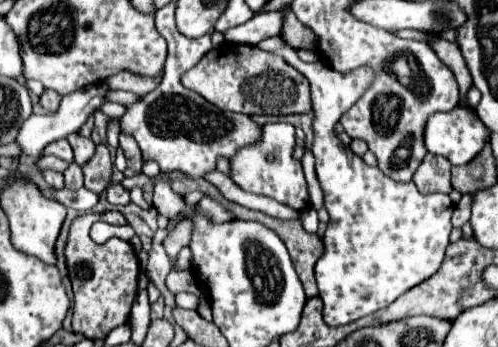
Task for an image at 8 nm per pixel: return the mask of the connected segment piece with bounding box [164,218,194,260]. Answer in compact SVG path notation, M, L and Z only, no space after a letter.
M184 219L178 223L173 233L168 235L164 240L164 248L168 252L168 256L174 260L176 254L180 252L180 248L183 248L189 244L192 228L192 219Z

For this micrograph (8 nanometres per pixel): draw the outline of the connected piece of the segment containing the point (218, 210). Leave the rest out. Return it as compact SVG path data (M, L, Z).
M208 196L199 201L198 209L208 212L212 222L228 222L228 220L234 220L234 216L230 212L226 212L226 208L218 200L208 198Z

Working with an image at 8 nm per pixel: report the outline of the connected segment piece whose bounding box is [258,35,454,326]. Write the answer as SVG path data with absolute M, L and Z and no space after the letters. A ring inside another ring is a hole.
M279 35L262 40L258 47L283 57L298 72L302 72L310 83L312 112L314 112L312 154L316 158L316 174L324 190L324 206L330 214L330 222L322 238L324 254L322 258L318 258L314 274L316 274L320 298L324 302L324 322L328 326L344 326L344 324L350 324L358 318L370 316L372 312L386 308L398 296L402 296L404 292L422 284L424 280L428 280L432 274L438 272L444 260L448 236L452 230L450 216L452 216L454 204L450 202L448 196L442 196L442 194L430 194L430 196L420 194L414 182L390 180L378 168L366 166L360 156L356 156L348 146L344 146L336 138L334 126L338 124L340 116L364 94L364 90L374 78L374 72L370 68L358 68L356 72L340 74L321 64L321 61L302 62L296 50L284 43Z

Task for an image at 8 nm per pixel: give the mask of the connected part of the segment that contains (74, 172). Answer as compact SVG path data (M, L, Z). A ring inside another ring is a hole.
M70 164L68 170L64 172L64 186L68 190L78 190L82 188L82 168L78 164Z

